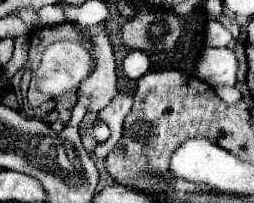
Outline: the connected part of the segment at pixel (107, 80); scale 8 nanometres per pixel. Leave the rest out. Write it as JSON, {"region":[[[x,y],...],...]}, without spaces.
{"region":[[[88,26],[84,30],[86,30],[88,38],[94,42],[96,68],[88,76],[88,80],[84,80],[80,84],[78,98],[80,96],[90,98],[88,112],[98,114],[108,104],[108,100],[112,100],[116,96],[116,72],[114,72],[116,66],[114,66],[112,46],[110,46],[104,26],[92,26],[92,28]]]}

